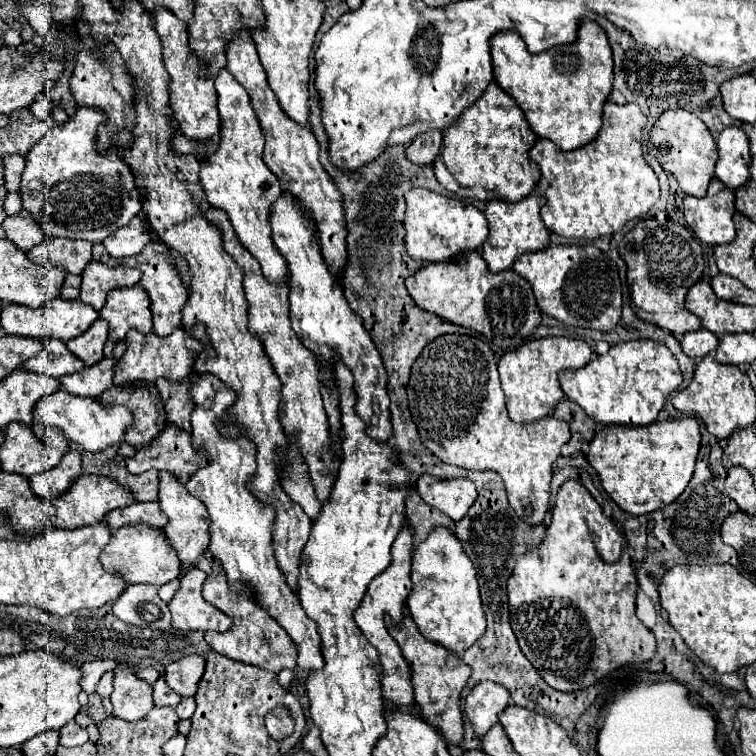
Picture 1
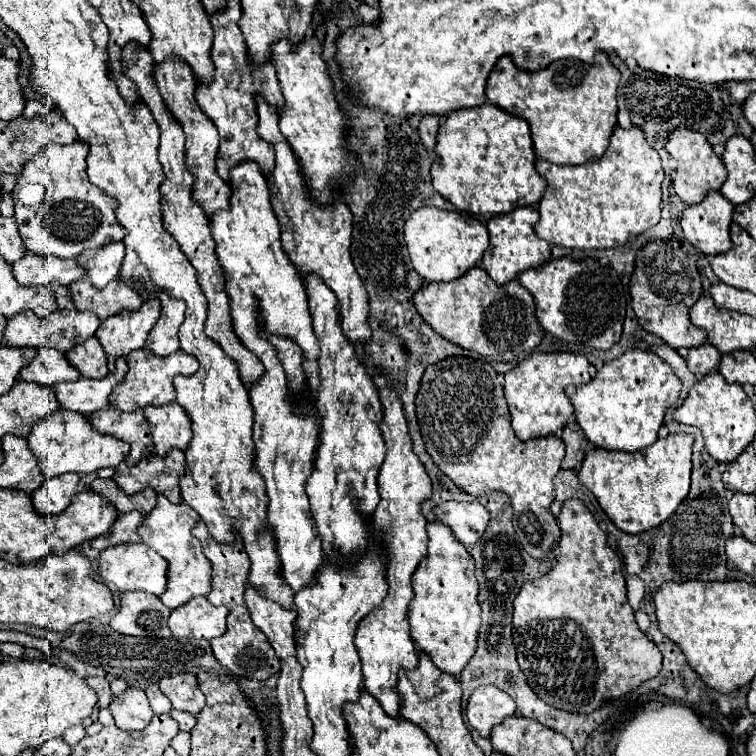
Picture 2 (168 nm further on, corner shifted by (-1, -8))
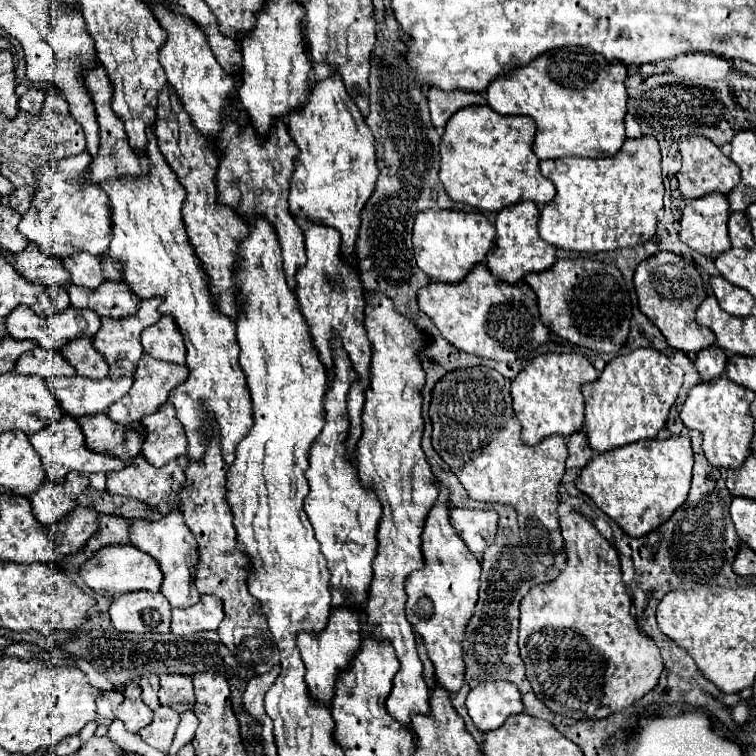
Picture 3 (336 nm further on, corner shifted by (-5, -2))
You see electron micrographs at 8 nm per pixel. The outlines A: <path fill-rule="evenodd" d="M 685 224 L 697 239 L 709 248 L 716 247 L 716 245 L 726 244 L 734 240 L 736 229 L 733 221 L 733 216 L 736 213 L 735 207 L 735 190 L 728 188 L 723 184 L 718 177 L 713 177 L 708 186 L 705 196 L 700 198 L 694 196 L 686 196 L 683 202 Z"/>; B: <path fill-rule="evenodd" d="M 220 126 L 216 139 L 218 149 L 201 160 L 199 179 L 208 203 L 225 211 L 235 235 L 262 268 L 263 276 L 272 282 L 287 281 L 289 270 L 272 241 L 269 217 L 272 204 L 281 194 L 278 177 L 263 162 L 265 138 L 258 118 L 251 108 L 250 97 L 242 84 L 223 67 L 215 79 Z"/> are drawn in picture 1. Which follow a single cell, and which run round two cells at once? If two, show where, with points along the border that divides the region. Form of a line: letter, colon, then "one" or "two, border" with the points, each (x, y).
A: one
B: one

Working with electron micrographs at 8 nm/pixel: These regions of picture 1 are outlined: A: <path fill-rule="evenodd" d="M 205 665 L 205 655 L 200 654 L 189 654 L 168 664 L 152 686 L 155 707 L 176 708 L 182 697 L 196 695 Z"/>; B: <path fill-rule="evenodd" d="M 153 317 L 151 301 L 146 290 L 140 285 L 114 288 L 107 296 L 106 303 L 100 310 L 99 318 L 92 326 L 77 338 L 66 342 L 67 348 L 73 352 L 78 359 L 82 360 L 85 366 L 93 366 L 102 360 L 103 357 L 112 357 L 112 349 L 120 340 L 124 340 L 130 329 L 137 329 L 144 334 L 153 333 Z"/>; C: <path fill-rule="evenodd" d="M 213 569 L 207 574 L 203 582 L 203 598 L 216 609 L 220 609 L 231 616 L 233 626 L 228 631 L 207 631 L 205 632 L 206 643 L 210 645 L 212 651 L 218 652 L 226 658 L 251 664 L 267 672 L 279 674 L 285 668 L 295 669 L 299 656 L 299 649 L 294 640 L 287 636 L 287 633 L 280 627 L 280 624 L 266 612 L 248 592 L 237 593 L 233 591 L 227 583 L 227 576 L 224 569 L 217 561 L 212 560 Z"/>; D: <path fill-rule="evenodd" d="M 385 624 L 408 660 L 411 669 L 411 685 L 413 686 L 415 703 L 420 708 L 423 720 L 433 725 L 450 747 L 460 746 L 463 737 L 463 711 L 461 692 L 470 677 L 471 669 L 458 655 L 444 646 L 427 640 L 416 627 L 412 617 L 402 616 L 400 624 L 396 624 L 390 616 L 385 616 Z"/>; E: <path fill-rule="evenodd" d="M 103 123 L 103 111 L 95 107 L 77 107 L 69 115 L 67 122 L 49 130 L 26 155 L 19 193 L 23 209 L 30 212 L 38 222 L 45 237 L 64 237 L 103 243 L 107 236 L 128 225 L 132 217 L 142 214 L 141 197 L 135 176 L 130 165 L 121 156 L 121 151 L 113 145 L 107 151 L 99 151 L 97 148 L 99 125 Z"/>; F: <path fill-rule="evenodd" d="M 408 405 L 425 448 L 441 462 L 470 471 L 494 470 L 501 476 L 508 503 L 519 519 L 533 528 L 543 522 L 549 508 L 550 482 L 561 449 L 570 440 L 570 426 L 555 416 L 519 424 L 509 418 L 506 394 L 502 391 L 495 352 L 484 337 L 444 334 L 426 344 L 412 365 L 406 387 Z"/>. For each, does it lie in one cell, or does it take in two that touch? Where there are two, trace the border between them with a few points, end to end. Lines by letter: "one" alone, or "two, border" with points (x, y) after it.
A: two, border (163, 673), (165, 681), (183, 696)
B: two, border (99, 317), (102, 317), (108, 325), (107, 336), (102, 348), (103, 356)
C: one
D: one
E: one
F: one

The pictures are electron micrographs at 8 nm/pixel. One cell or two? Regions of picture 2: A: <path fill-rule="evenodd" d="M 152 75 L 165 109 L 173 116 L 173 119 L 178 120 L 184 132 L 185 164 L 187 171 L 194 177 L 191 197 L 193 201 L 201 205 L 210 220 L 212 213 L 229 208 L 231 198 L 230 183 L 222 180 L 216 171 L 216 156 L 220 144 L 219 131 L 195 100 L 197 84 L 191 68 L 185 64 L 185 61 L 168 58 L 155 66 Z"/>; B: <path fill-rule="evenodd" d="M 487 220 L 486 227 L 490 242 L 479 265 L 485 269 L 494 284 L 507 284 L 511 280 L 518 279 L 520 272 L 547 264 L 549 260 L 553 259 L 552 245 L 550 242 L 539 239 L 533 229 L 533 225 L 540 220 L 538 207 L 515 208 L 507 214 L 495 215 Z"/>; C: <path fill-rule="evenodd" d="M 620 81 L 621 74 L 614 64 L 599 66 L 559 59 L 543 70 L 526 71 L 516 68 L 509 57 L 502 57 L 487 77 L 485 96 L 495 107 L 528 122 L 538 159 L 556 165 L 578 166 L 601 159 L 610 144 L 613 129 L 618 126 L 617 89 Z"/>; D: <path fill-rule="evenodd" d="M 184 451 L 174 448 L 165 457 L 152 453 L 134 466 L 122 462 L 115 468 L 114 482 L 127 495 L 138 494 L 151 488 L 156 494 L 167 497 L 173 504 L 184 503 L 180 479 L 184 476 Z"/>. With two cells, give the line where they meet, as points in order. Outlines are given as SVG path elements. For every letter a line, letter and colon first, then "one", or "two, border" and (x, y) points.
A: one
B: one
C: one
D: one

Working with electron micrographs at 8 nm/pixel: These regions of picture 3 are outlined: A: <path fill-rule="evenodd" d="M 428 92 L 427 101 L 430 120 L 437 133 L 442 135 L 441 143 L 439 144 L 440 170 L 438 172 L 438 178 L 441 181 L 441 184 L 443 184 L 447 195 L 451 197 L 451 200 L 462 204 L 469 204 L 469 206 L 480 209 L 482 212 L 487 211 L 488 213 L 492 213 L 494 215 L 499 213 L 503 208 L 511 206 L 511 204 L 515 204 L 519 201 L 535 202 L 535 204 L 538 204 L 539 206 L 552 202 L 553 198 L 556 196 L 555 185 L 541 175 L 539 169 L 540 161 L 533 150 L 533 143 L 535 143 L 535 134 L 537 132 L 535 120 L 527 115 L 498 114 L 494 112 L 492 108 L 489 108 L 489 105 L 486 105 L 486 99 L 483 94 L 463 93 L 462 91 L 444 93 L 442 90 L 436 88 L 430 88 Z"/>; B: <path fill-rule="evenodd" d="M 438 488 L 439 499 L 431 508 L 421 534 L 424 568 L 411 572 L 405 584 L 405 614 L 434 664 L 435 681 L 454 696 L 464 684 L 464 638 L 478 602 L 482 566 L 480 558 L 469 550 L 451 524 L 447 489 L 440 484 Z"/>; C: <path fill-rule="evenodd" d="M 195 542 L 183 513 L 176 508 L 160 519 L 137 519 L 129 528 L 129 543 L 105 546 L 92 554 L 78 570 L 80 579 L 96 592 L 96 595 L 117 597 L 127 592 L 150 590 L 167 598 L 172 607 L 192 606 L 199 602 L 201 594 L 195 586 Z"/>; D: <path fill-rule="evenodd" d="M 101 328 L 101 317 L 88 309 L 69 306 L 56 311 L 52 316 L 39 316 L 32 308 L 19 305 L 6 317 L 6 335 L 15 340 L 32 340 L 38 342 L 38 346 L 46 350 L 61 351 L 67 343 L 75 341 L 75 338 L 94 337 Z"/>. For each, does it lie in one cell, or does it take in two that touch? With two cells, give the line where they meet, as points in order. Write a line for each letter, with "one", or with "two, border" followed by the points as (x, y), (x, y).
A: two, border (485, 104), (471, 104), (461, 107), (446, 122), (442, 134)
B: one
C: two, border (129, 543), (145, 551), (155, 560), (163, 576), (160, 583), (161, 590)
D: one

